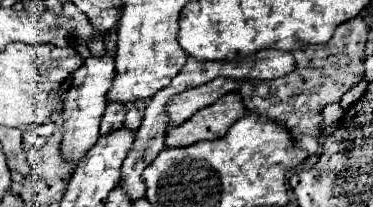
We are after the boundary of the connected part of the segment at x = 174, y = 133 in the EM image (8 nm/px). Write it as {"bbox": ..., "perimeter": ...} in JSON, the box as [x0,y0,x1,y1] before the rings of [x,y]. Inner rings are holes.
{"bbox":[165,92,245,148],"perimeter":[[[231,92],[227,96],[221,96],[215,104],[199,110],[191,120],[171,126],[165,136],[167,148],[177,146],[191,146],[201,140],[213,140],[223,138],[233,122],[237,122],[245,114],[245,106],[239,94]]]}

